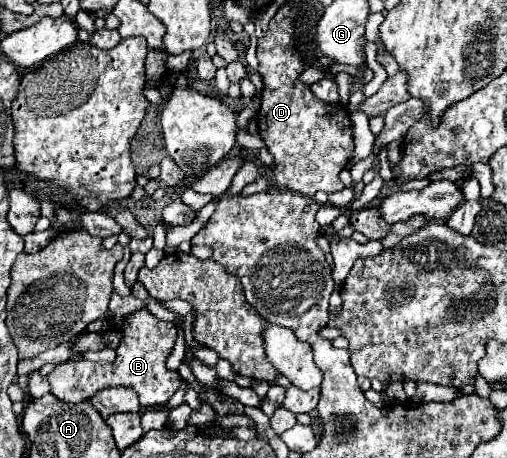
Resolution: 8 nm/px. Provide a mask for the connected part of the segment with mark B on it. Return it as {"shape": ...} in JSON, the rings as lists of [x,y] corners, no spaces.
{"shape":[[[141,309],[141,313],[133,313],[133,321],[129,321],[129,329],[121,329],[123,339],[117,349],[115,363],[109,365],[95,365],[91,367],[91,361],[69,361],[57,365],[49,375],[49,387],[51,393],[67,403],[79,403],[89,401],[93,393],[105,389],[105,387],[129,387],[139,395],[139,401],[143,407],[151,405],[167,405],[167,401],[173,397],[173,393],[181,385],[181,377],[177,371],[169,371],[165,367],[165,361],[169,353],[173,351],[177,329],[173,323],[161,321],[155,315],[151,315],[147,309]]]}

